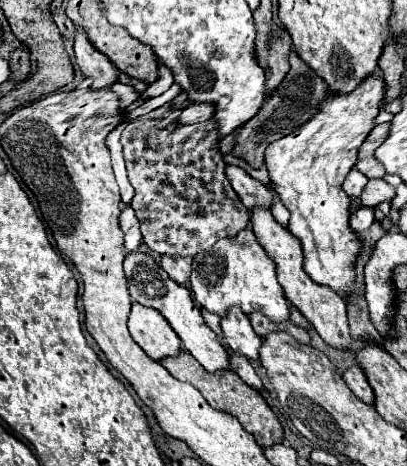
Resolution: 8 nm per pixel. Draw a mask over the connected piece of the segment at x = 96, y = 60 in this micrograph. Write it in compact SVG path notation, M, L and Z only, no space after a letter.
M78 28L74 40L74 52L76 52L76 64L82 70L82 74L94 80L94 84L90 86L92 90L102 90L118 82L120 76L118 68L114 68L114 64L110 64L110 60L106 60L106 56L102 56L102 52L98 52L90 44L90 40L86 40L82 28Z

